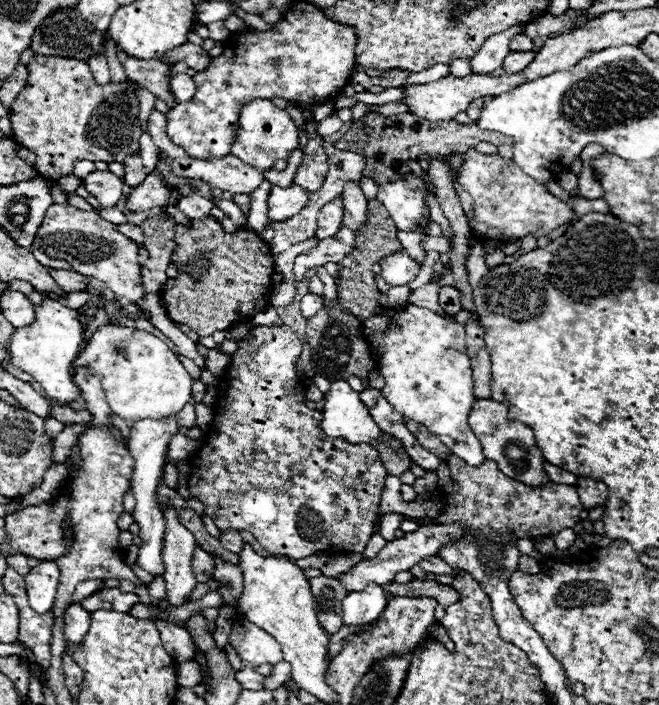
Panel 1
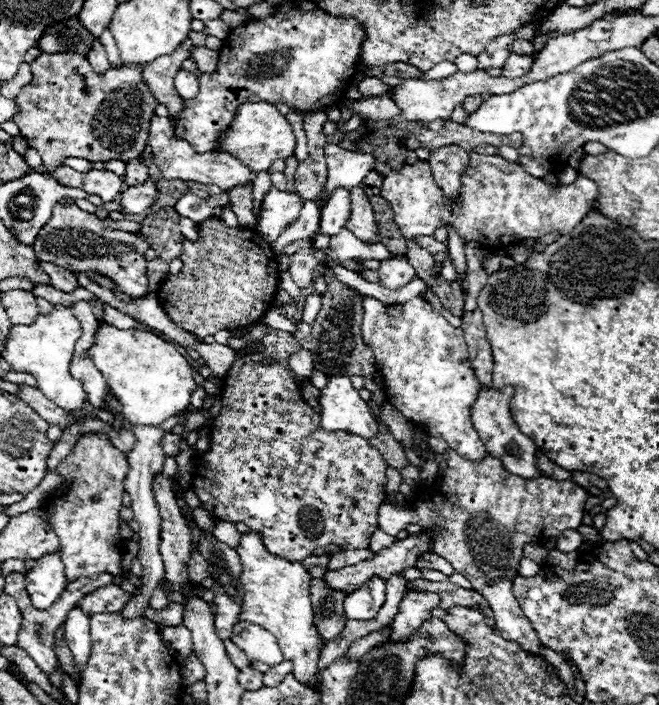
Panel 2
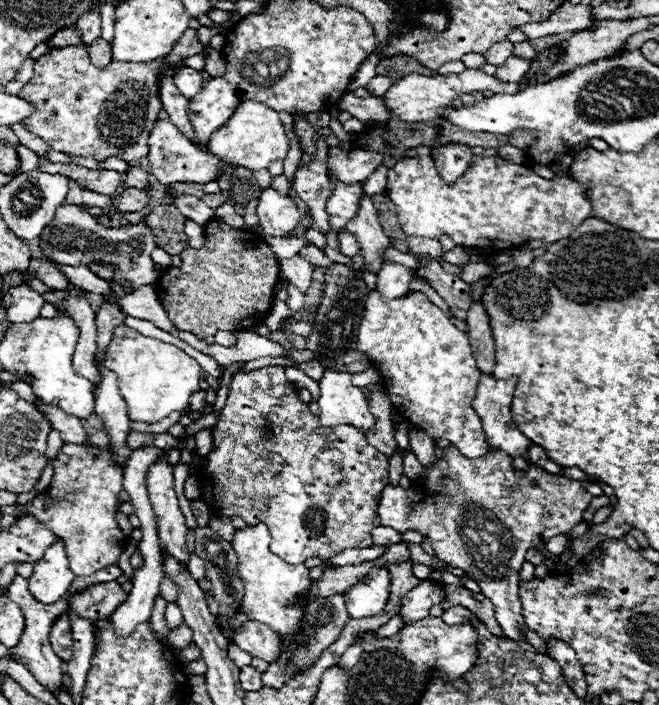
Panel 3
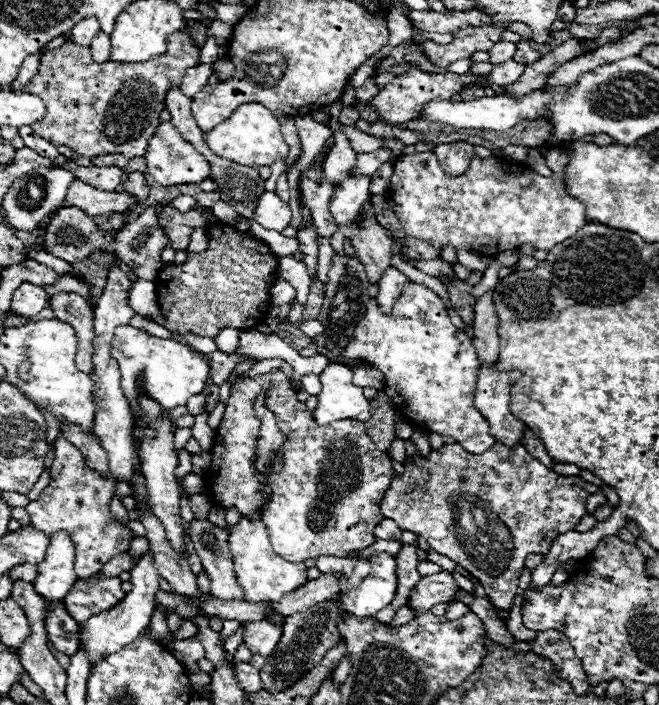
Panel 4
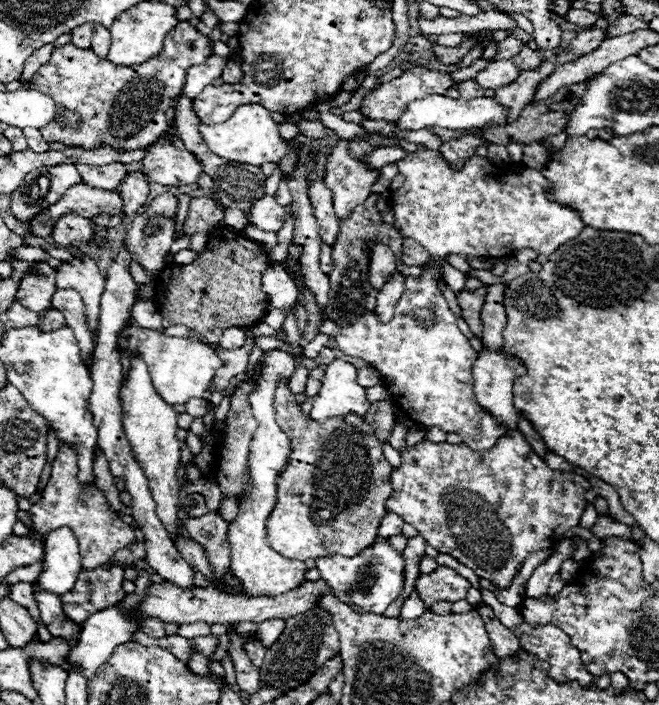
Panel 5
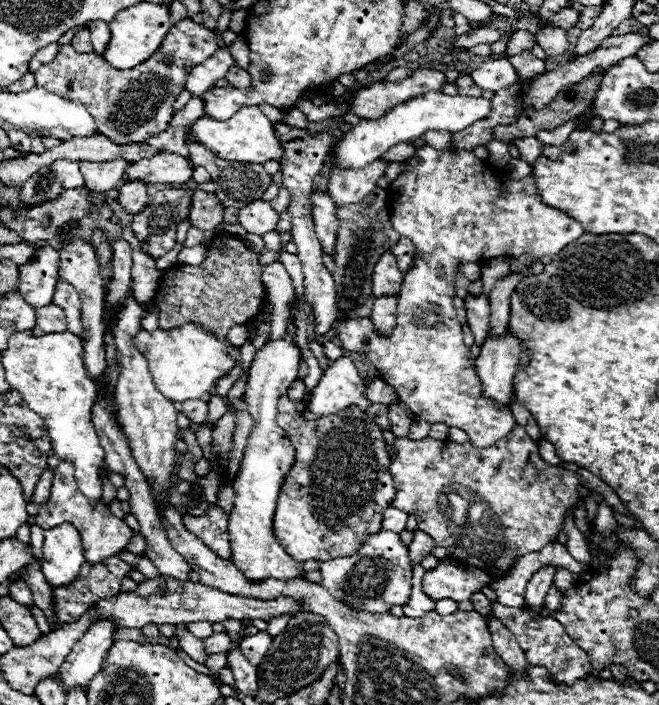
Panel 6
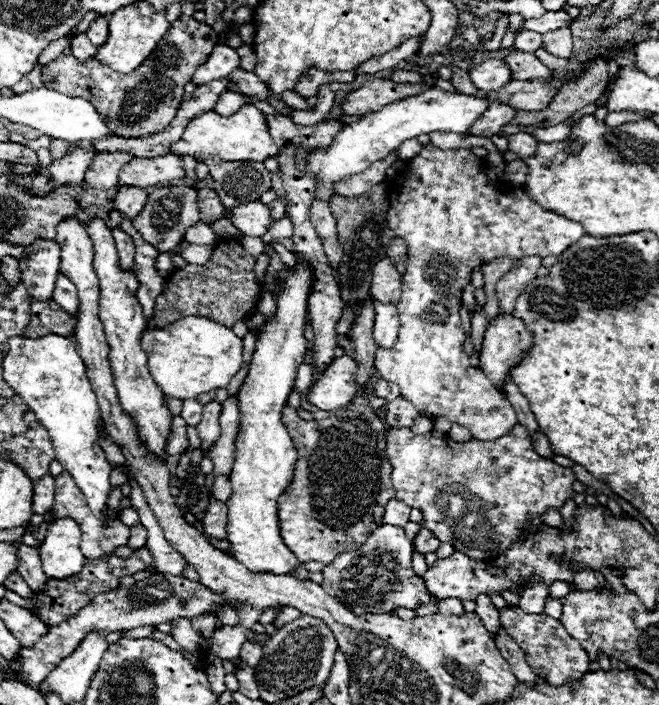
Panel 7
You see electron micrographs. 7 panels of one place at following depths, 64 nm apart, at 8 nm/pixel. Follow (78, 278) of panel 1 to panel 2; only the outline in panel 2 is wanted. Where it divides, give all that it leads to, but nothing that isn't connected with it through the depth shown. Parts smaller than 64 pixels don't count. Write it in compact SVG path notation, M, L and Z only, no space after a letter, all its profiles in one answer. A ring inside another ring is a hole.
M40 262L40 266L44 268L44 272L50 276L50 282L56 290L62 290L62 292L72 292L78 288L78 278L74 272L62 268L62 266L52 266L48 262Z

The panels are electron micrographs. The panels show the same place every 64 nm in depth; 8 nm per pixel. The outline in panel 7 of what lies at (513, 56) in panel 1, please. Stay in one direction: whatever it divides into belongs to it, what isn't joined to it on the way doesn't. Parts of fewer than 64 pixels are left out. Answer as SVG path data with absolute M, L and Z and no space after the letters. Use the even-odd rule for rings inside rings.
M490 58L478 64L474 70L470 70L470 80L474 82L478 90L490 92L490 90L500 90L502 86L506 86L512 80L512 72L504 60Z

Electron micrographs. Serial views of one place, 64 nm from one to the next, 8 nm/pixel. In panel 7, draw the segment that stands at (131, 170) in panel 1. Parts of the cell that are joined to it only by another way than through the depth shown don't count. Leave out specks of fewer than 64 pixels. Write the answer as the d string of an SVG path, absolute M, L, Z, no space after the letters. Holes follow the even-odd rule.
M122 186L114 198L114 208L132 220L142 212L146 200L148 200L148 190L136 186L126 186L126 188Z

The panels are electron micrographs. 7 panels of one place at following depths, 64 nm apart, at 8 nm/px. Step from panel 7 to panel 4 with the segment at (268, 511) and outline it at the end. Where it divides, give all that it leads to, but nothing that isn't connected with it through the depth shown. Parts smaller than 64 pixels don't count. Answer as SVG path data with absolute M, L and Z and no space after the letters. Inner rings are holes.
M262 396L256 398L254 412L256 412L256 416L262 422L262 426L260 426L260 440L258 440L258 468L260 468L260 476L258 478L262 480L264 472L266 472L266 466L270 462L270 456L282 446L284 436L280 434L280 430L276 426L274 414L270 410L266 410ZM260 514L254 516L252 520L244 518L240 520L240 524L232 526L228 532L228 542L230 542L230 552L234 558L234 570L236 570L236 578L240 582L240 586L244 588L244 600L246 602L272 602L276 604L284 594L290 594L292 590L298 590L300 586L304 586L308 582L308 568L300 562L288 562L282 556L274 554L270 548L270 536L268 530L264 526L264 522L260 520Z

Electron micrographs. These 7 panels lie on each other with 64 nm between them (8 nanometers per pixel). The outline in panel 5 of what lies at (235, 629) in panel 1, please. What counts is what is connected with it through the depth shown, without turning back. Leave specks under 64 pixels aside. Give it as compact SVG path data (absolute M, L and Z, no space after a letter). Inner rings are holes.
M272 620L272 622L260 622L258 628L252 632L252 638L260 640L264 648L270 648L282 634L284 622L282 620Z

